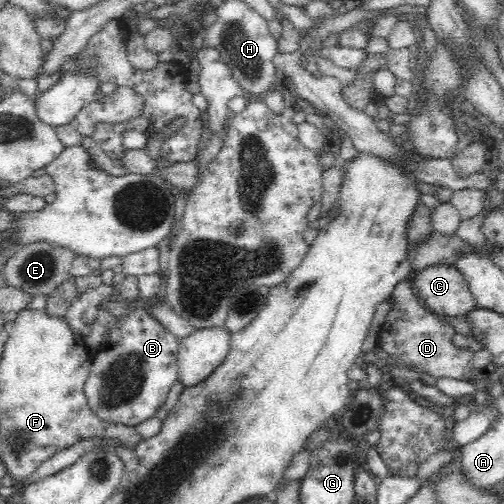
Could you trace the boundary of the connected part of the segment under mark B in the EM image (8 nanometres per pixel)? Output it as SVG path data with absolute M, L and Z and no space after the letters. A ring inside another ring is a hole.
M139 309L117 320L114 327L109 328L105 343L94 353L90 372L83 384L83 394L86 395L89 407L102 420L113 425L135 427L146 418L155 416L156 410L164 404L168 391L178 378L177 350L179 338L166 330L148 311Z

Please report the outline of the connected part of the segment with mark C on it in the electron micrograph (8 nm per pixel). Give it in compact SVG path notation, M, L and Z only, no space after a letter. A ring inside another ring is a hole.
M448 264L428 266L416 274L419 298L432 312L446 316L467 315L478 308L462 273Z

